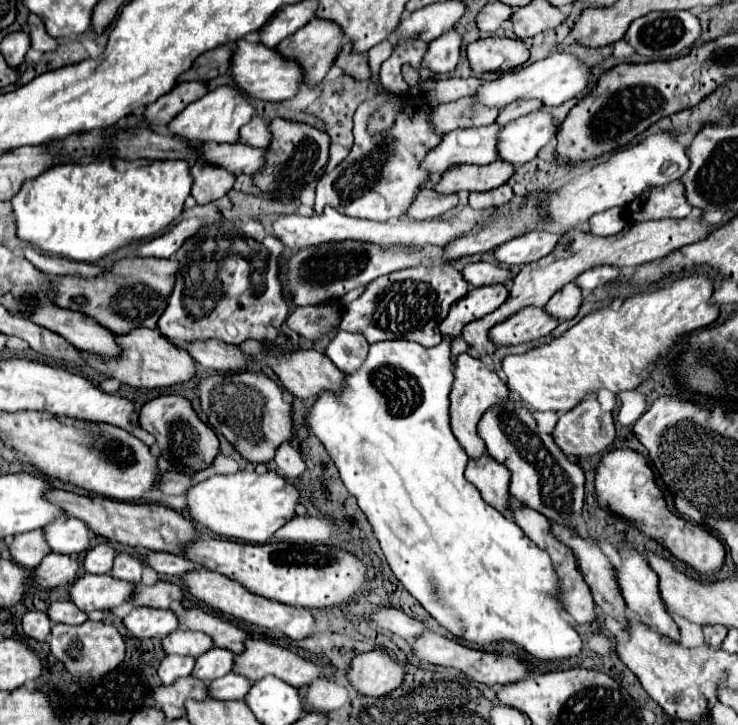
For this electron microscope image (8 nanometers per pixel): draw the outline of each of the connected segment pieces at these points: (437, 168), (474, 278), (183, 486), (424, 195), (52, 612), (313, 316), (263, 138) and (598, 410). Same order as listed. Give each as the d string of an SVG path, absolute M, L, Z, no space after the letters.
M498 123L478 129L454 129L442 137L440 145L426 155L422 165L430 173L444 173L456 163L488 165L500 157L498 135Z
M468 263L462 269L464 279L472 285L472 287L482 287L482 285L492 285L492 283L508 283L510 281L510 273L498 265L492 263Z
M168 471L160 477L160 485L158 489L166 495L186 495L188 489L194 485L194 479L190 473L182 473L182 471Z
M424 187L424 189L418 191L418 195L416 195L416 199L410 205L406 215L410 219L416 219L416 221L436 219L436 217L442 217L446 211L454 209L456 205L458 205L456 193L442 195L442 193L436 193L434 189L430 189L430 187Z
M56 601L48 609L48 617L52 623L68 623L68 625L80 625L88 621L88 615L84 615L76 605L70 601Z
M330 301L318 307L296 307L296 311L288 317L288 327L306 339L318 339L330 331L330 327L338 327L340 323L340 303Z
M254 115L242 129L240 129L240 141L252 147L260 147L266 149L270 145L270 129L268 129L268 121L262 115Z
M588 395L588 397L584 397L574 409L566 411L566 413L558 419L552 437L554 437L556 445L558 445L566 455L590 457L590 455L604 453L604 451L612 445L612 441L614 441L614 437L616 437L612 413L602 411L602 407L600 407L600 403L596 401L596 397L594 397L594 395Z

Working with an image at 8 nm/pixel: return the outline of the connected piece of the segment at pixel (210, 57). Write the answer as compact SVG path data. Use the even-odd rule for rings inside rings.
M220 45L208 53L202 53L192 69L188 69L184 75L180 75L178 81L210 81L218 75L224 75L230 71L230 59L232 59L234 47L232 45Z

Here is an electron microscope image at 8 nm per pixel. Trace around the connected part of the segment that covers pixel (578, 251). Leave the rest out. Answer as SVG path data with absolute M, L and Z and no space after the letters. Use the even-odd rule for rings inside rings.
M686 217L686 219L658 219L658 221L632 223L632 225L626 225L620 233L610 235L610 237L594 237L590 233L580 233L580 231L566 233L566 235L562 235L560 243L556 245L556 249L550 255L546 255L546 257L542 257L542 259L538 259L534 263L528 263L528 265L524 265L520 269L520 273L514 277L514 285L510 289L508 299L496 311L488 313L482 319L476 319L476 321L472 321L472 323L468 323L464 327L462 335L456 337L454 343L452 343L452 359L458 353L468 353L472 357L484 357L486 353L492 355L494 345L492 345L492 341L488 337L490 327L494 327L496 323L508 319L510 315L514 315L522 307L528 307L528 305L544 307L548 303L548 299L558 289L562 289L562 285L574 281L586 269L592 269L592 267L598 267L598 265L604 265L604 263L606 265L616 265L616 267L644 265L644 263L650 263L654 259L668 257L672 251L676 251L676 249L680 249L684 245L698 243L700 239L708 237L708 233L712 233L712 229L714 227L704 223L702 219Z

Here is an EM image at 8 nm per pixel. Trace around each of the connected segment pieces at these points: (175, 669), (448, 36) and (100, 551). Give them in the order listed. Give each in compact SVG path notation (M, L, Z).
M166 655L158 667L158 675L164 685L172 685L172 681L180 677L192 675L196 659L194 657L180 657L180 655Z
M456 29L440 35L440 39L428 43L428 53L424 57L424 67L434 73L450 73L460 61L460 33Z
M102 541L96 547L92 547L88 551L88 555L84 557L84 571L86 573L110 573L112 571L112 561L116 557L116 549L112 543Z

